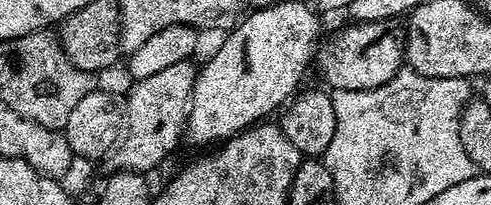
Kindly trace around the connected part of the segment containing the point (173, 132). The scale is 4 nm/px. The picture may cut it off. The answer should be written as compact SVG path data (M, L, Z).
M188 60L173 64L154 76L138 79L135 87L126 91L127 125L125 137L117 150L118 165L122 169L151 172L154 166L161 165L178 148L179 141L184 141L187 113L191 110L191 93L197 75L197 66L193 63Z

